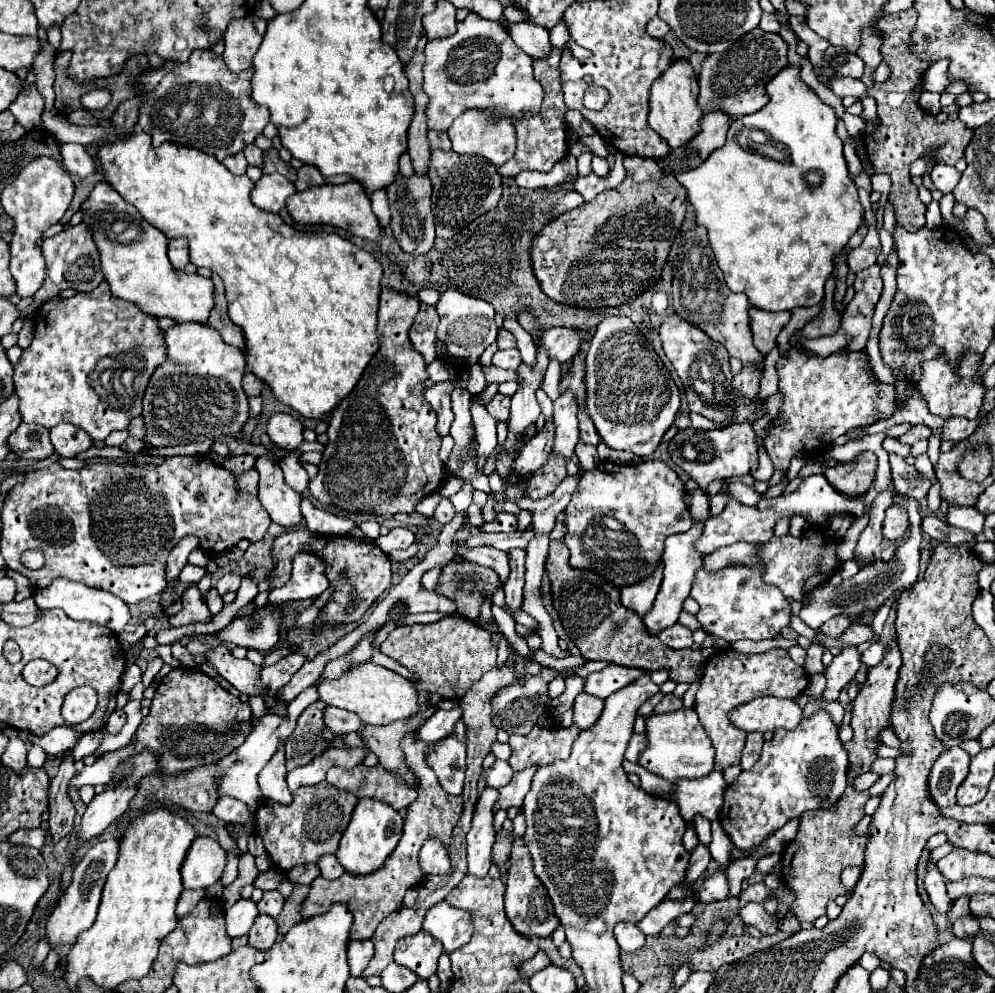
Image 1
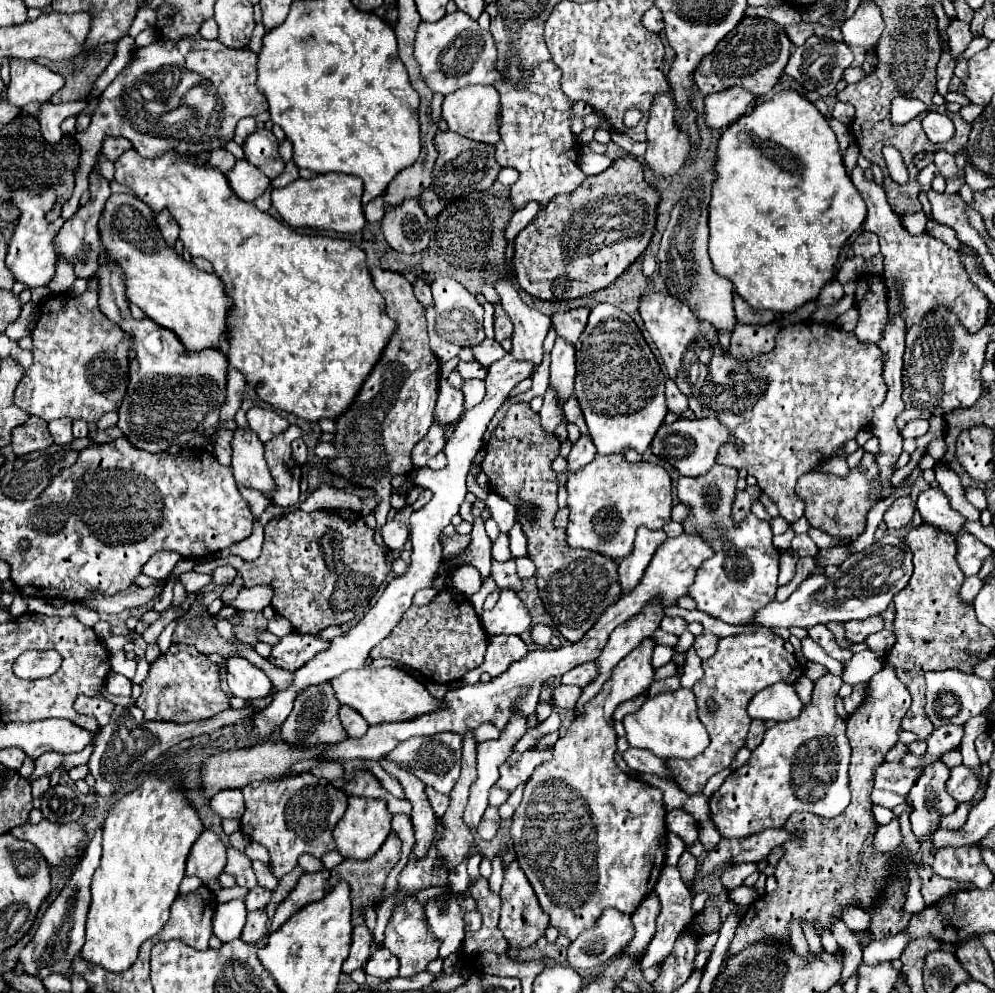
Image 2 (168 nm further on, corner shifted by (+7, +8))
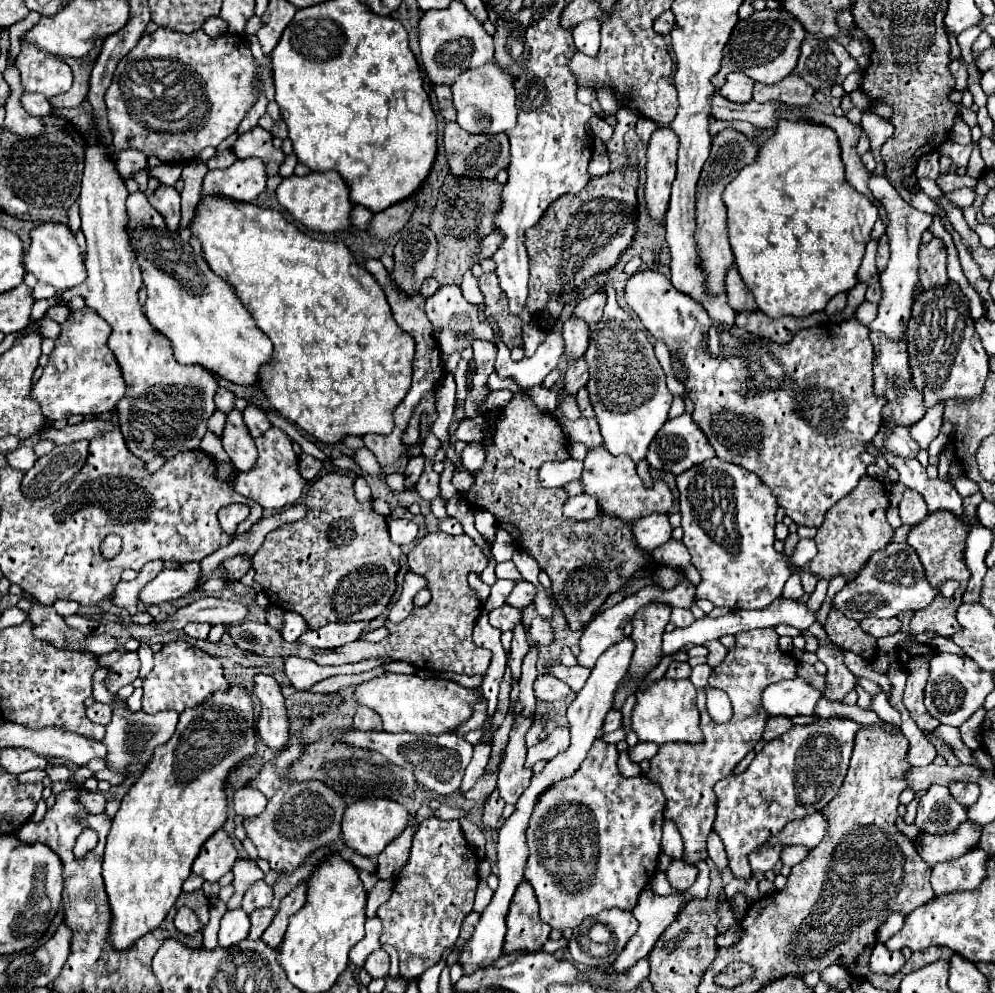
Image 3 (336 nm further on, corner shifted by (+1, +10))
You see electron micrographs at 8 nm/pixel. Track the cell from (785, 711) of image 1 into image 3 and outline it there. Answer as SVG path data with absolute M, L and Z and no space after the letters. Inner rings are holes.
M794 677L772 683L762 695L762 705L770 715L814 715L814 707L820 697L822 693L818 689L814 689L802 677Z

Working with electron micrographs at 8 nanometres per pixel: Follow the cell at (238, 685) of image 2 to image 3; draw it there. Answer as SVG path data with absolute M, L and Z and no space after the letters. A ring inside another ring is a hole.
M256 675L254 695L262 705L258 719L258 733L262 743L270 749L284 749L290 739L290 723L280 685L270 675Z

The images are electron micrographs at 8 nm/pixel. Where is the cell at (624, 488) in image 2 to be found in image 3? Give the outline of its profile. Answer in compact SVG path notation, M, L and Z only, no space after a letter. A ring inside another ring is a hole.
M604 445L588 449L588 455L584 459L584 473L582 473L582 483L586 493L596 495L602 505L604 515L616 515L624 519L626 523L632 523L634 519L646 517L654 511L658 513L668 513L672 507L672 493L664 481L654 481L652 489L646 489L636 475L636 465L628 461L624 455L610 455Z

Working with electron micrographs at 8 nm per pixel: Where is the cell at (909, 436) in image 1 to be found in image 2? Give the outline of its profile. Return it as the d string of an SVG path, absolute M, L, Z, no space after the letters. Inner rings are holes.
M910 421L904 429L902 429L902 437L912 437L916 439L918 435L924 435L928 431L928 421Z

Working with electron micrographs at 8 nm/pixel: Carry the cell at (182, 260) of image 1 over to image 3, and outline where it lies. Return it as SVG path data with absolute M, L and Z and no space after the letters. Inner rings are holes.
M158 185L148 197L150 205L164 217L168 229L178 229L180 223L180 193L174 187Z

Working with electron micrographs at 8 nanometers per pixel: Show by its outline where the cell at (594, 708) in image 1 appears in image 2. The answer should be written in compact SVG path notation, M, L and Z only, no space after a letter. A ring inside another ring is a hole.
M556 685L554 687L554 695L552 695L552 701L556 707L560 709L568 709L568 711L574 711L576 703L578 703L578 697L582 695L582 689L580 687L572 687L572 685Z

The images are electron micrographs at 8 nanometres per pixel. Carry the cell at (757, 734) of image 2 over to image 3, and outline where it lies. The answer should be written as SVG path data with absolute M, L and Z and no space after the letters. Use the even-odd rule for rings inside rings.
M770 717L764 729L764 741L772 741L786 733L792 727L792 721L788 717Z

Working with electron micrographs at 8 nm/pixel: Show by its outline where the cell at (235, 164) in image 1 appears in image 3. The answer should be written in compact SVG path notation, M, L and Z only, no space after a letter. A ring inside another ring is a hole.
M226 149L226 151L218 151L212 159L208 159L206 165L208 165L208 169L226 169L234 161L236 161L236 155L232 153L232 149Z

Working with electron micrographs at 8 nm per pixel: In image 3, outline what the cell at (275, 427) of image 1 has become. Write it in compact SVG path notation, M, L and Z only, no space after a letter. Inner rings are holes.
M248 403L246 409L242 411L242 419L244 419L244 425L248 427L248 433L250 433L254 439L260 437L260 433L264 433L264 431L268 431L268 429L272 427L270 421L266 419L264 411L258 409L258 407L252 405L252 403Z

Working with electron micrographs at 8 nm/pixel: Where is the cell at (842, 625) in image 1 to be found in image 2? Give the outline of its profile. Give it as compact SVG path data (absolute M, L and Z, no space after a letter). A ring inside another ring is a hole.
M818 623L818 625L810 627L810 629L808 629L808 635L810 635L830 657L834 657L834 659L838 659L838 661L842 661L842 663L852 657L852 653L850 653L848 649L840 649L840 647L836 645L834 635L832 635L830 629L826 629L826 625Z

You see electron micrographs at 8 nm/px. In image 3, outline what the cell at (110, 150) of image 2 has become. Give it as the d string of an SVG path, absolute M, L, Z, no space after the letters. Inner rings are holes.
M126 149L126 151L118 153L118 169L120 169L122 179L132 179L138 171L148 169L146 155L136 149Z

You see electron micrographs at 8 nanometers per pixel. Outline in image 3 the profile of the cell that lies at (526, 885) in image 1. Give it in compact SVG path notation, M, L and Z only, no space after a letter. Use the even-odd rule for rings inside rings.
M522 881L512 899L510 911L506 915L506 937L504 937L504 955L526 951L536 953L548 941L550 925L540 921L536 897L528 881Z

